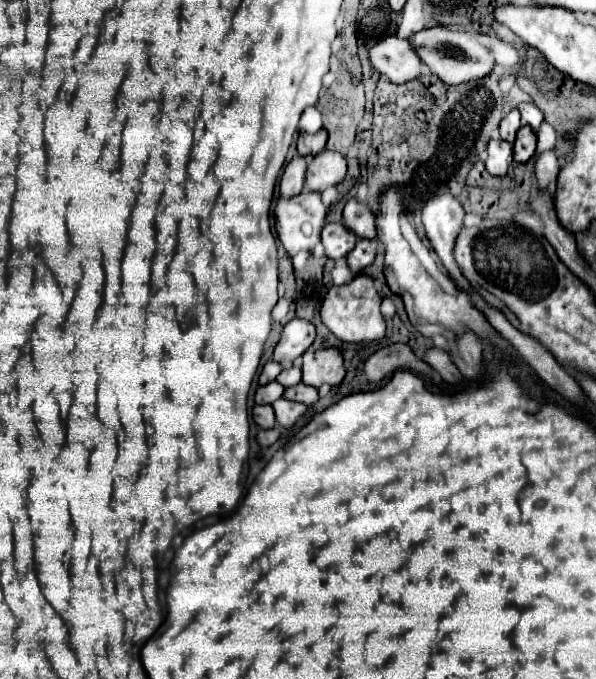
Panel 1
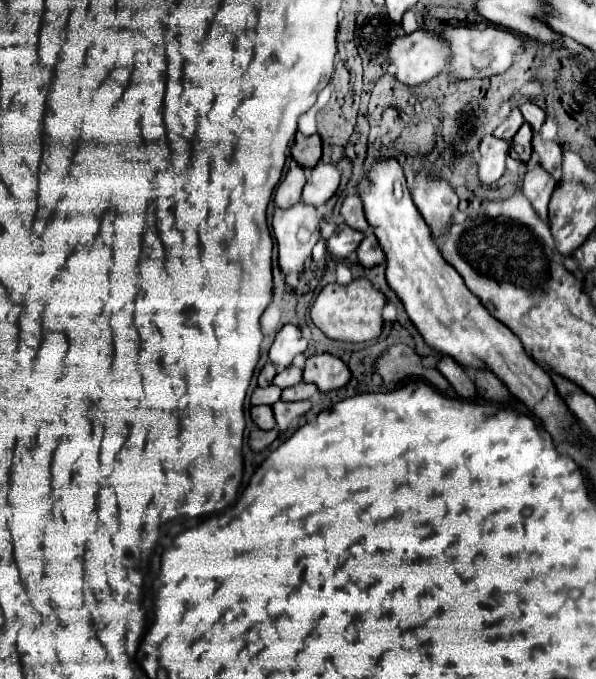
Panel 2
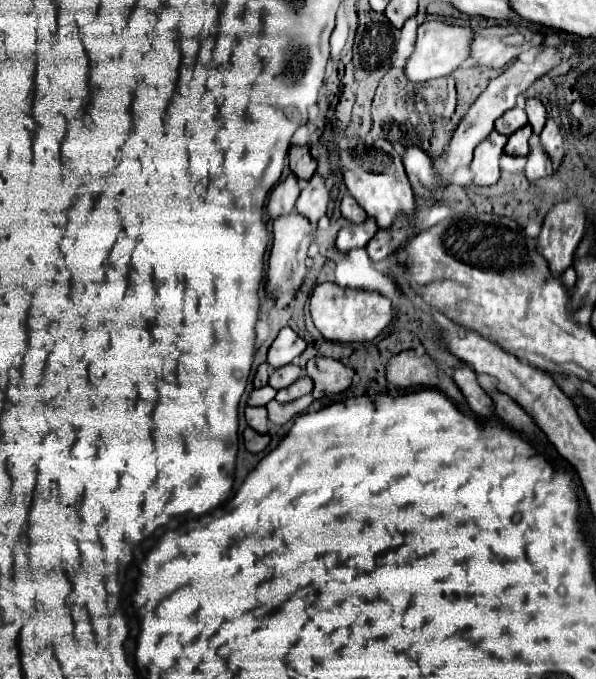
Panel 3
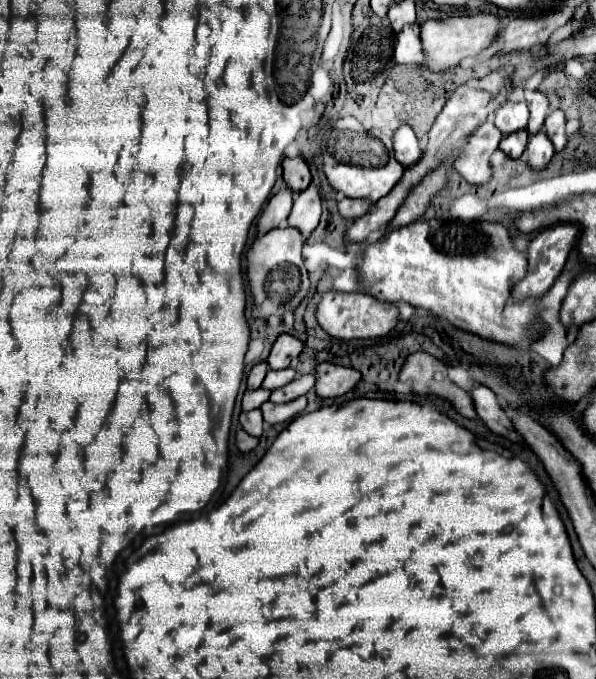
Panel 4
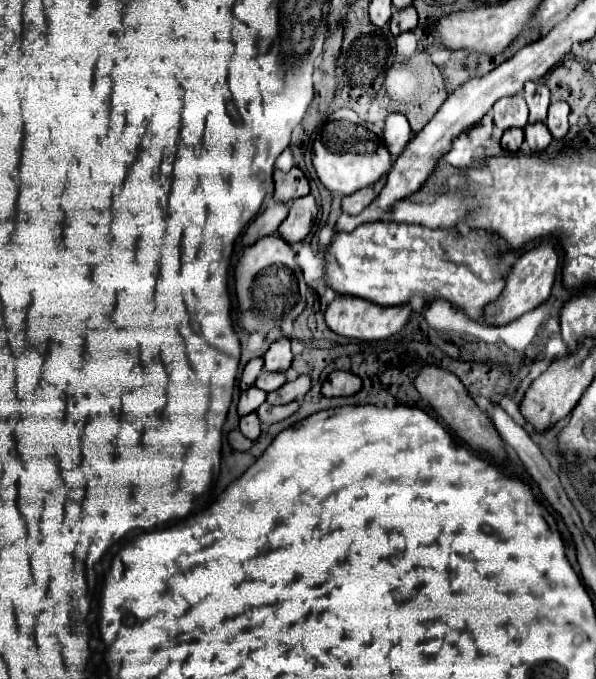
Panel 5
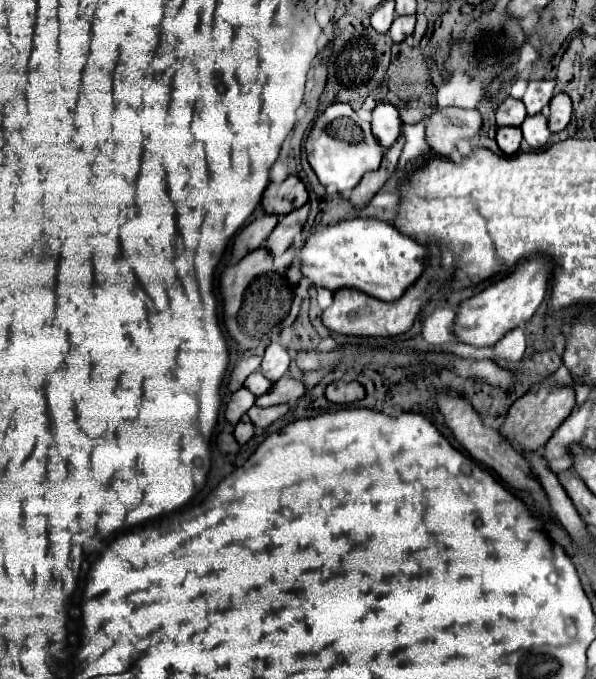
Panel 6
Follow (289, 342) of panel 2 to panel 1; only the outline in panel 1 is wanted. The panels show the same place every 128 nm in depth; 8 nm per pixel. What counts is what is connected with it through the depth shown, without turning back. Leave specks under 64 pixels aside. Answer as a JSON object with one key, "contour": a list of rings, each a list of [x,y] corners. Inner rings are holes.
{"contour":[[[302,318],[290,320],[282,330],[278,346],[274,348],[274,360],[284,362],[302,356],[312,346],[314,338],[316,338],[316,328],[312,322]]]}

